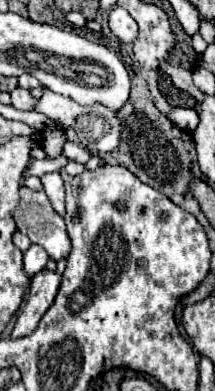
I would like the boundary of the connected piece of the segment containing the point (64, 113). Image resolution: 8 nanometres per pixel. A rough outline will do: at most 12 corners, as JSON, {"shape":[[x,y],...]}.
{"shape":[[45,88],[37,112],[81,144],[113,152],[123,124],[103,104],[81,106]]}

